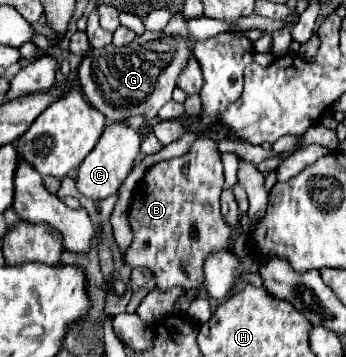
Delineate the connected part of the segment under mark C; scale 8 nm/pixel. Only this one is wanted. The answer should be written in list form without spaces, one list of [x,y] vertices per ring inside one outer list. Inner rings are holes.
[[[125,122],[107,124],[97,146],[89,152],[89,156],[77,168],[79,192],[91,200],[101,200],[111,194],[117,194],[117,188],[129,176],[135,160],[139,158],[139,146],[141,146],[141,134],[137,130],[129,128]]]

